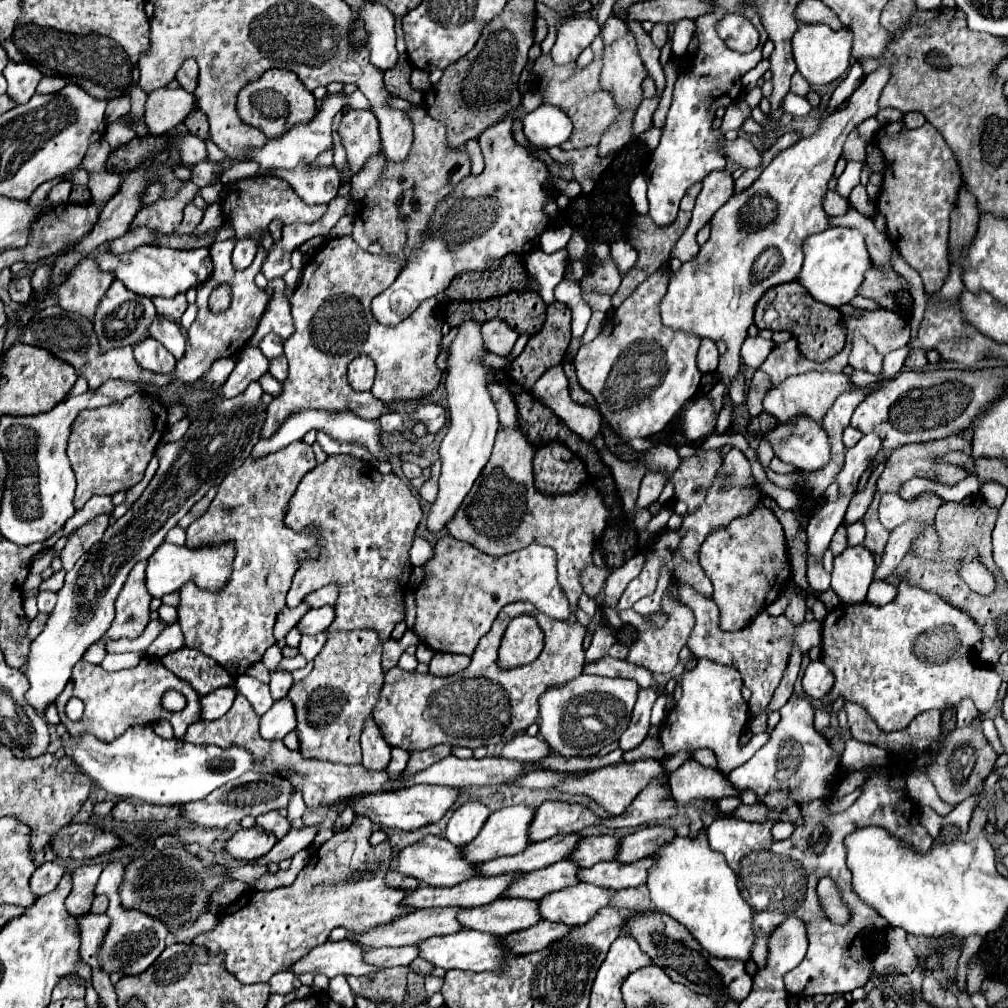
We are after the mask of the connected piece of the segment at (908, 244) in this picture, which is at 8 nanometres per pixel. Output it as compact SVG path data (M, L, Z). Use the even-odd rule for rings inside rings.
M903 122L885 124L875 136L875 144L881 148L881 152L885 156L883 188L881 188L881 194L877 200L877 210L881 214L885 214L885 218L887 218L887 228L889 228L887 234L889 234L891 242L897 246L897 250L907 260L907 264L919 272L919 276L923 278L925 292L933 294L945 284L947 272L949 272L949 258L947 258L949 214L955 208L955 200L957 200L959 186L961 186L959 164L955 160L955 154L943 140L943 136L929 122L925 122L921 128L915 128L915 130L909 130L907 126L903 126Z

